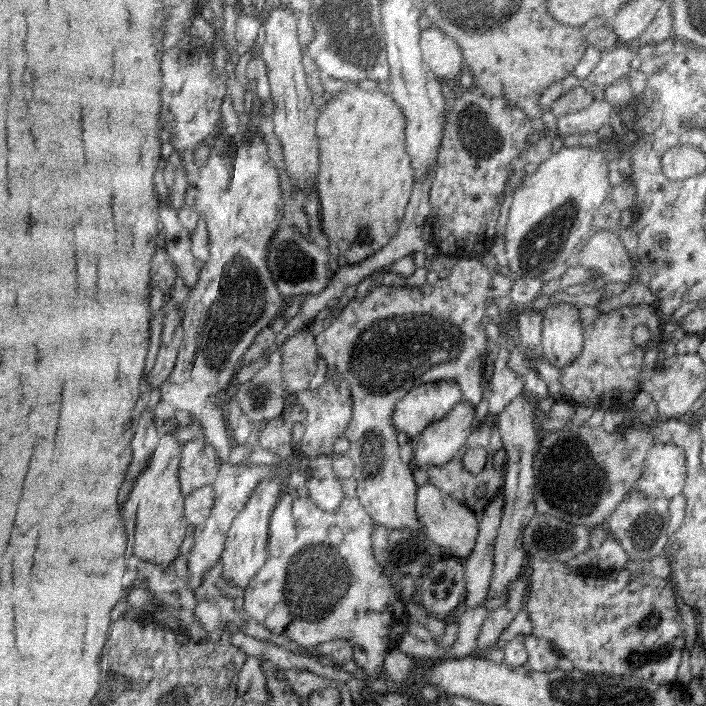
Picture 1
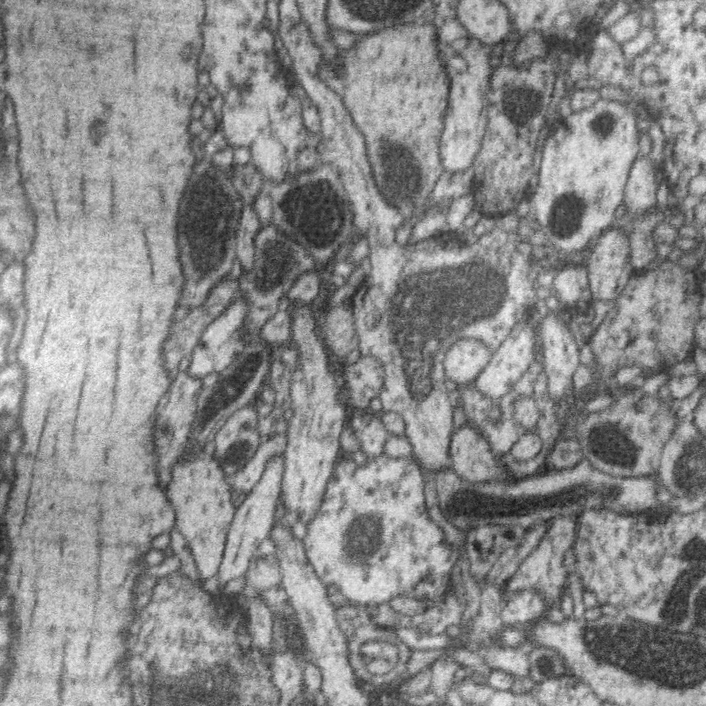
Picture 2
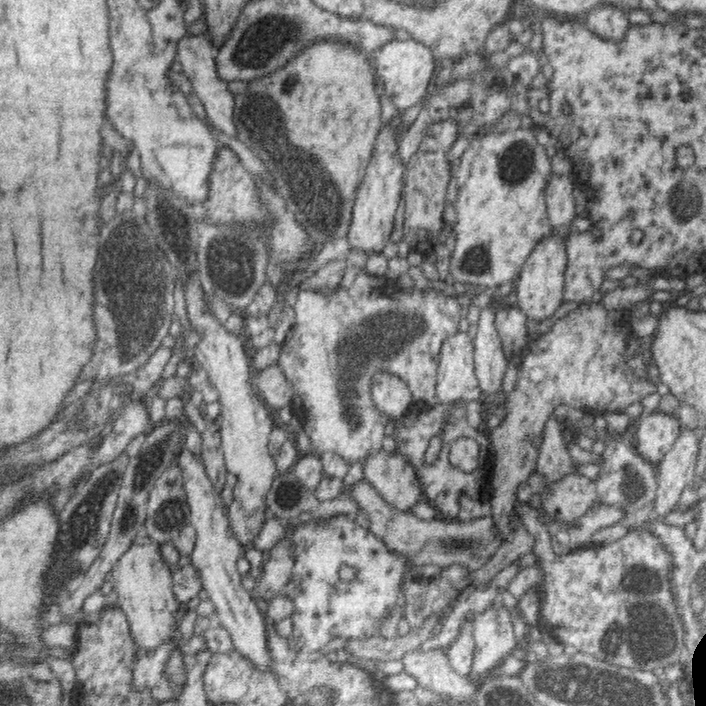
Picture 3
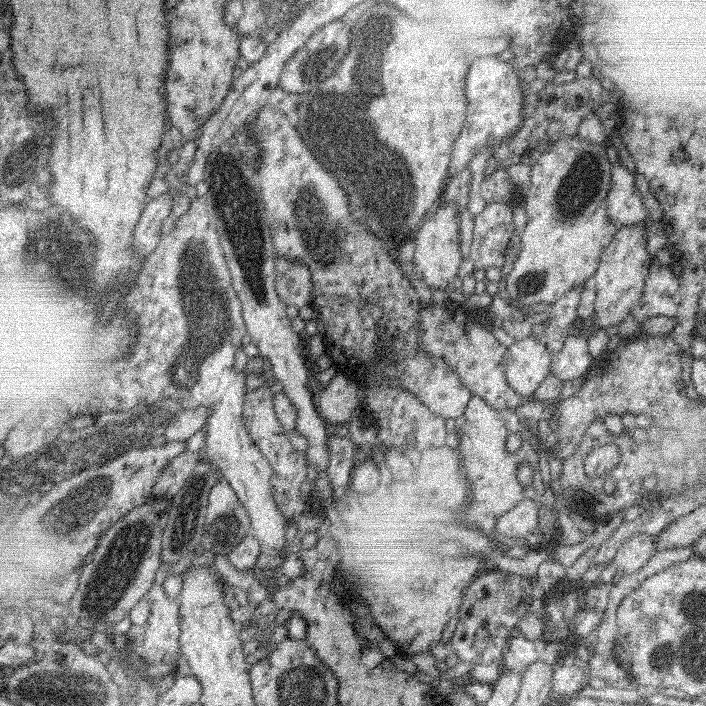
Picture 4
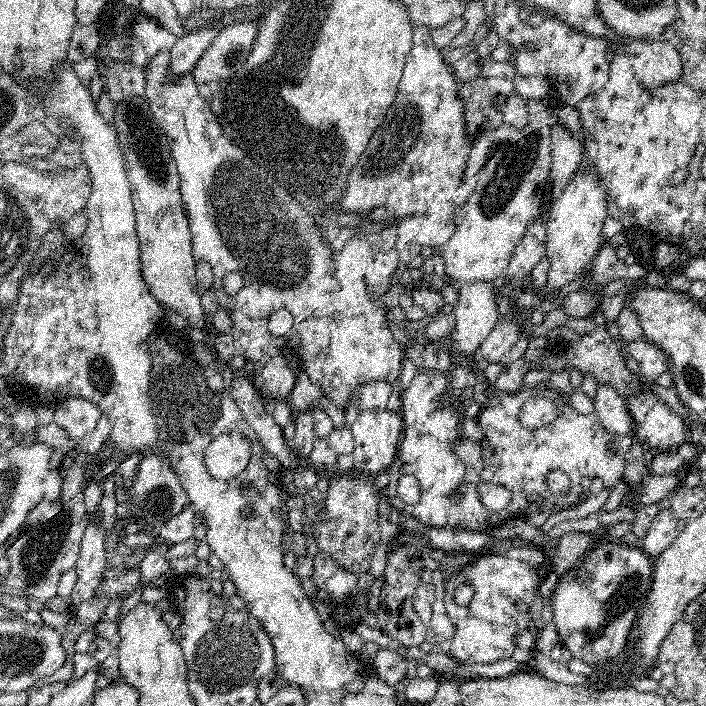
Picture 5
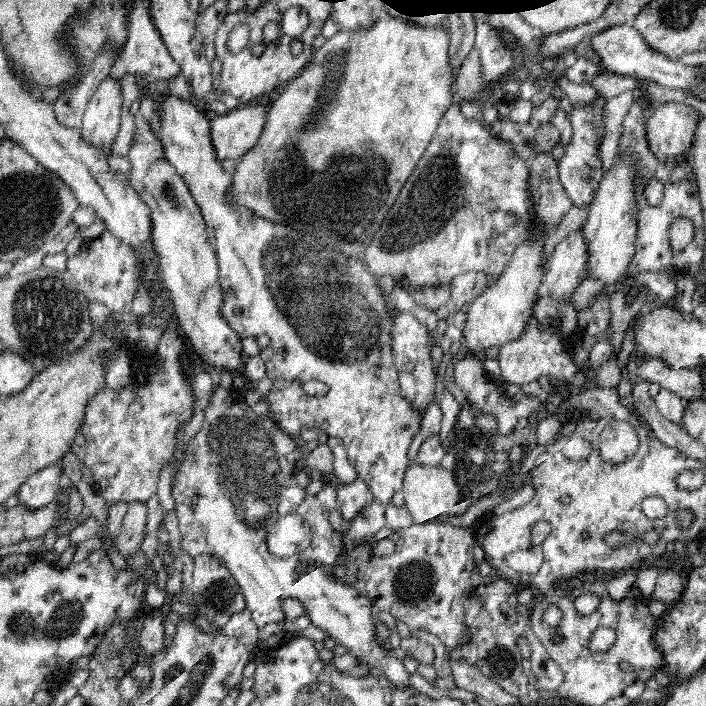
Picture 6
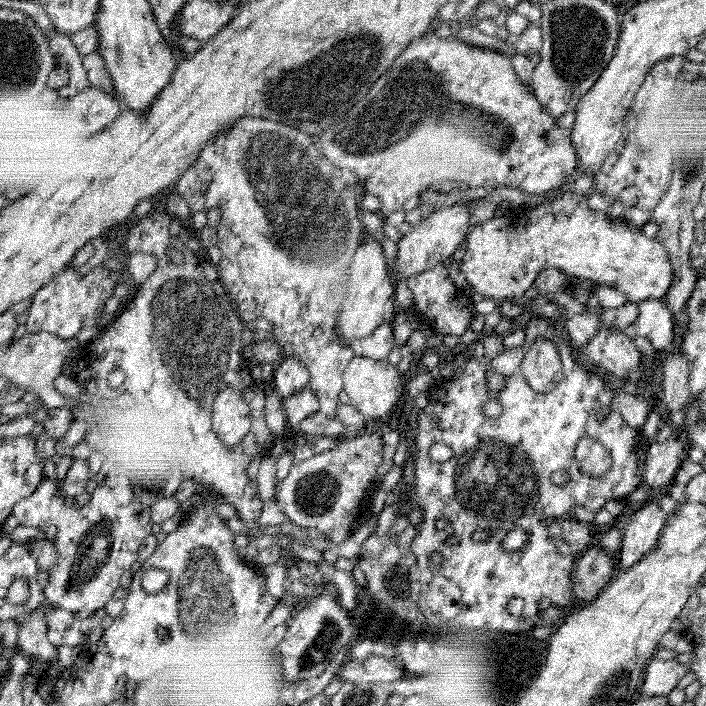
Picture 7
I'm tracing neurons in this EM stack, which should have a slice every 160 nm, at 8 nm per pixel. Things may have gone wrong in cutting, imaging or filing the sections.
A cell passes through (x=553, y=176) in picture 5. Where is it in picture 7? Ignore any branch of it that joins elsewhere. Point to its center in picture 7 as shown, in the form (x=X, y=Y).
(x=580, y=33)

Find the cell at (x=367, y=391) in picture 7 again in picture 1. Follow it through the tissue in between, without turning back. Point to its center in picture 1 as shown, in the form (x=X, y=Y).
(x=455, y=528)

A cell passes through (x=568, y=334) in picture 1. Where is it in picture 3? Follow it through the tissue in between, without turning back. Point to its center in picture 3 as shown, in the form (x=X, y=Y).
(x=539, y=292)

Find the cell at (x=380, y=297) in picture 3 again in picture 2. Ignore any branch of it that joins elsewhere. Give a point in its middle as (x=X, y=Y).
(x=422, y=298)

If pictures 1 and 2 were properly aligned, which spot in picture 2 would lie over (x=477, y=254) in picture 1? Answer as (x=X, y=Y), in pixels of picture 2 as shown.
(x=520, y=209)

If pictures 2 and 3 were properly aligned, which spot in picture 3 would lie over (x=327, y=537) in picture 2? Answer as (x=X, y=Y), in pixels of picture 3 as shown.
(x=271, y=586)

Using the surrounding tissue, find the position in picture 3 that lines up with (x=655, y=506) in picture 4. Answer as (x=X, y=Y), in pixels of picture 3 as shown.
(x=591, y=483)

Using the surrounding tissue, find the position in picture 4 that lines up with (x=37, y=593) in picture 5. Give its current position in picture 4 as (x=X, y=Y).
(x=104, y=631)

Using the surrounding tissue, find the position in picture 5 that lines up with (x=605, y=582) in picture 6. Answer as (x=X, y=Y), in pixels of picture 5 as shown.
(x=515, y=545)

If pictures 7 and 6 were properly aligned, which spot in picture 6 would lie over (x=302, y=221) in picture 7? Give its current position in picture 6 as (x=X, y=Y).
(x=338, y=333)

